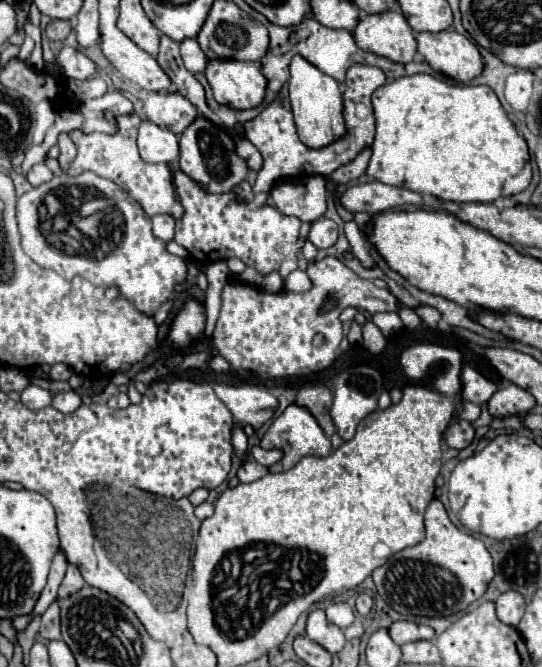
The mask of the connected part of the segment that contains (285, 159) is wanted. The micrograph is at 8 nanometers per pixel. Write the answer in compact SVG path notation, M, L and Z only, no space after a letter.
M353 64L347 72L345 80L345 92L343 92L343 118L345 118L345 134L331 142L329 146L311 150L307 148L295 130L293 114L283 106L283 102L277 98L273 104L267 104L253 120L247 120L243 124L245 138L257 146L257 150L263 156L263 168L257 174L257 182L253 186L253 192L269 192L271 186L289 176L329 176L333 174L339 166L349 164L357 158L359 152L369 148L373 144L375 136L375 120L373 120L373 108L371 108L371 94L385 84L385 72L375 66L365 66L365 64Z

